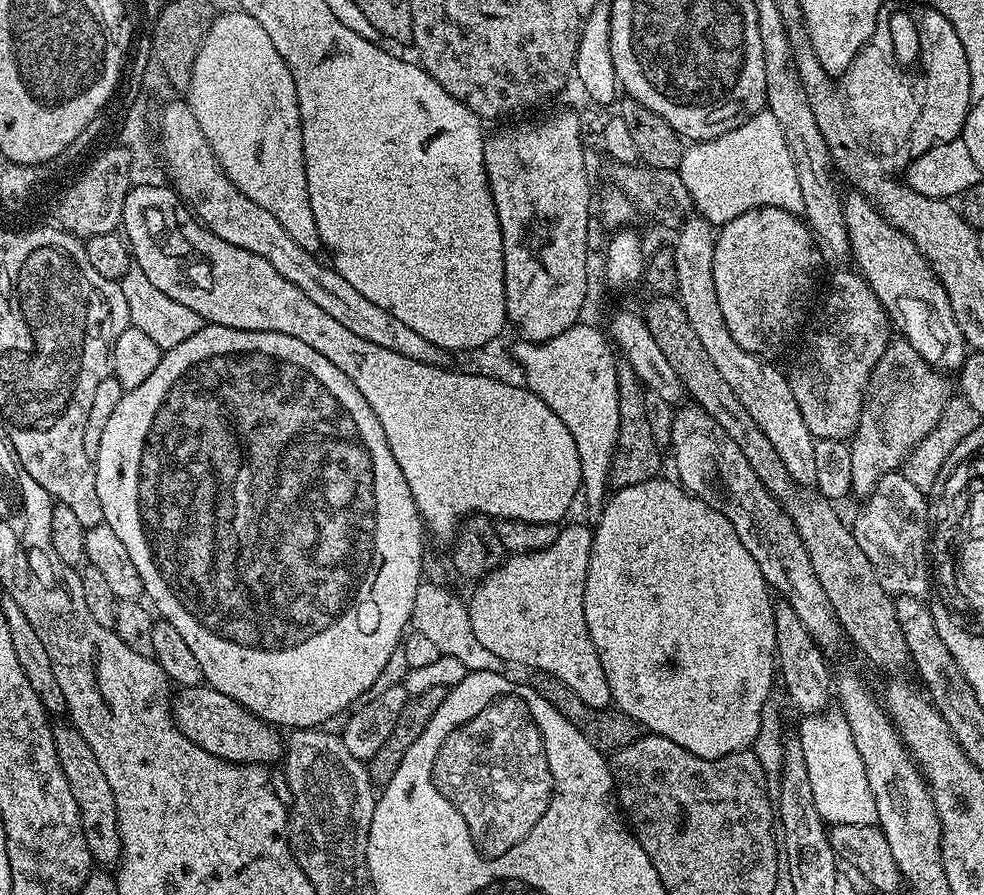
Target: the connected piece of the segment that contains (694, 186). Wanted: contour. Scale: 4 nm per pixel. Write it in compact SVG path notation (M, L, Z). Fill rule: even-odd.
M766 110L718 138L689 143L678 171L695 211L713 226L729 224L738 214L755 208L781 208L797 214L804 210L794 158L786 146L782 126Z

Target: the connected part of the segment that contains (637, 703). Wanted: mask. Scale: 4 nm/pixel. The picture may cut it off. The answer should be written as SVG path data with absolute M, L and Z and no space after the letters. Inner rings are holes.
M657 478L638 482L638 486L617 488L607 497L592 533L590 566L584 591L586 626L594 642L594 650L602 662L606 682L610 682L612 704L651 735L670 738L670 742L678 742L678 746L690 750L690 754L698 754L698 758L717 760L735 752L751 749L754 738L758 738L762 706L773 695L772 675L774 678L778 672L774 596L762 578L762 570L758 570L758 562L750 558L746 546L742 546L742 541L738 539L738 534L734 534L734 526L730 526L730 522L726 522L726 518L722 518L718 510L706 506L706 502L685 492L679 483L664 479Z

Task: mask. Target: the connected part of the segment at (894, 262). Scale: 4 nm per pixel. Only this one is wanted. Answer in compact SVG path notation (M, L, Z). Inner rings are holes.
M849 191L843 197L846 234L850 242L850 260L855 271L864 277L874 290L878 302L888 314L889 321L900 327L899 335L922 354L927 364L937 370L958 370L964 365L966 345L964 335L956 321L950 298L942 282L934 274L930 262L910 242L902 230L898 230L872 205L861 192Z

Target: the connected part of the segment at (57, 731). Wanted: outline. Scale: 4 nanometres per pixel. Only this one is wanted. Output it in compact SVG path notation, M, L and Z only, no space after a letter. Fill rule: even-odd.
M71 722L63 723L53 723L54 746L58 750L62 774L66 774L66 782L70 782L70 794L74 794L74 802L78 802L78 814L82 830L86 834L86 846L97 865L115 865L120 858L120 835L110 782L106 782L106 774L102 774L102 766L98 766L98 758L94 758L94 750L90 750L86 738L78 734Z

